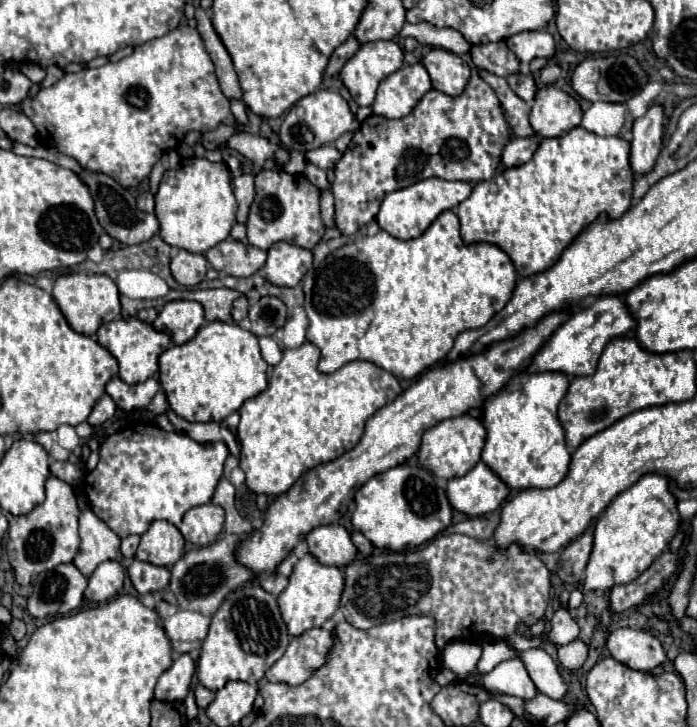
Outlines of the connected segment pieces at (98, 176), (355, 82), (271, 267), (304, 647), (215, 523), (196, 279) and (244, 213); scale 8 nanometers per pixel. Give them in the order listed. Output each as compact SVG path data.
M82 170L80 174L80 180L88 186L90 194L92 194L92 200L94 200L94 210L96 210L96 216L98 216L98 222L100 226L112 236L116 238L118 242L122 244L140 244L140 242L146 242L150 240L158 228L160 228L160 222L154 214L146 214L146 212L140 212L136 208L136 200L134 196L122 188L114 178L102 174L102 172L92 172L92 170Z
M376 40L360 50L340 70L340 80L358 106L372 106L378 84L404 64L402 48L392 40Z
M276 242L268 250L264 264L266 280L274 286L296 286L312 268L312 252L288 242Z
M310 628L302 636L290 640L284 656L274 662L268 672L268 682L286 682L286 684L302 684L318 670L328 656L328 650L334 644L334 634L322 628Z
M212 502L188 510L182 518L180 532L194 546L212 544L224 526L224 508Z
M180 250L170 262L170 270L176 282L184 286L196 286L206 278L208 260L204 254L192 254L192 252Z
M242 174L242 176L234 178L232 180L232 190L234 190L234 196L238 200L236 220L244 224L248 220L248 208L254 200L254 176L252 174Z

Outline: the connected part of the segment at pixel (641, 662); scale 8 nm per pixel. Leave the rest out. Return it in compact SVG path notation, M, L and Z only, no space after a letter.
M616 628L608 634L606 648L614 660L638 672L648 672L666 662L660 640L646 630Z

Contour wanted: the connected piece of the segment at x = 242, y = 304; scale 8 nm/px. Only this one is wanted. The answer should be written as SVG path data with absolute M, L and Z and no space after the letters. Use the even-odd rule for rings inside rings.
M240 296L238 300L234 300L234 310L232 310L232 318L238 322L242 318L248 316L248 300L244 296Z

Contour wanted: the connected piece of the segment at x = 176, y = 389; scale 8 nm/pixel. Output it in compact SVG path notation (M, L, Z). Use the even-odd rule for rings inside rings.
M210 322L204 328L198 330L198 334L182 344L182 346L168 346L160 358L158 358L158 374L160 374L160 386L166 394L166 400L170 404L170 408L180 416L186 418L188 422L222 422L226 416L230 416L232 412L236 412L246 400L258 396L260 392L266 390L268 384L268 364L262 360L260 356L260 346L258 346L258 338L248 332L242 330L236 324L230 322Z

